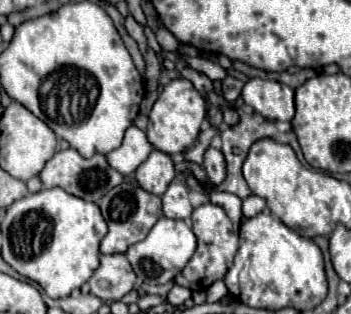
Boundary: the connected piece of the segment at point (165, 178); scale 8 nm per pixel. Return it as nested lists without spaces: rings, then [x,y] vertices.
[[[153,149],[151,155],[137,167],[135,179],[141,189],[153,195],[163,195],[165,189],[175,179],[175,167],[173,167],[171,157],[167,153]]]

